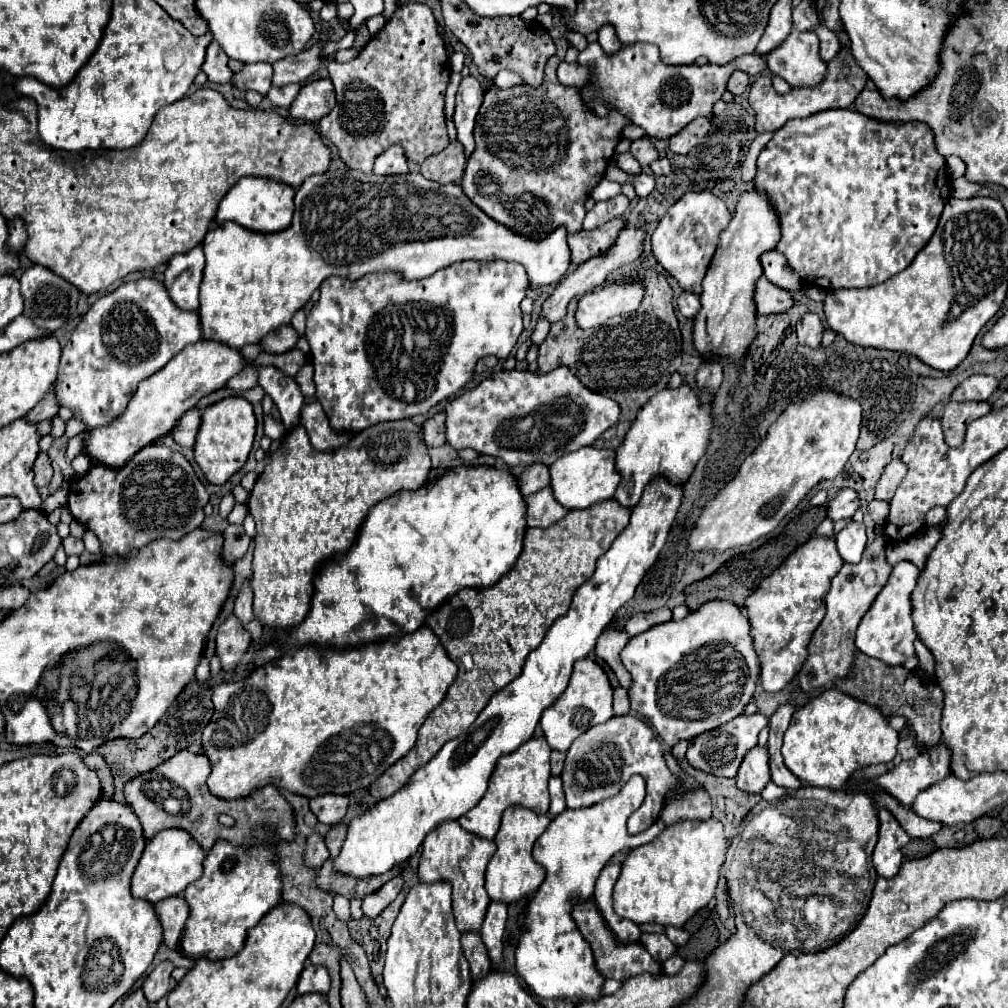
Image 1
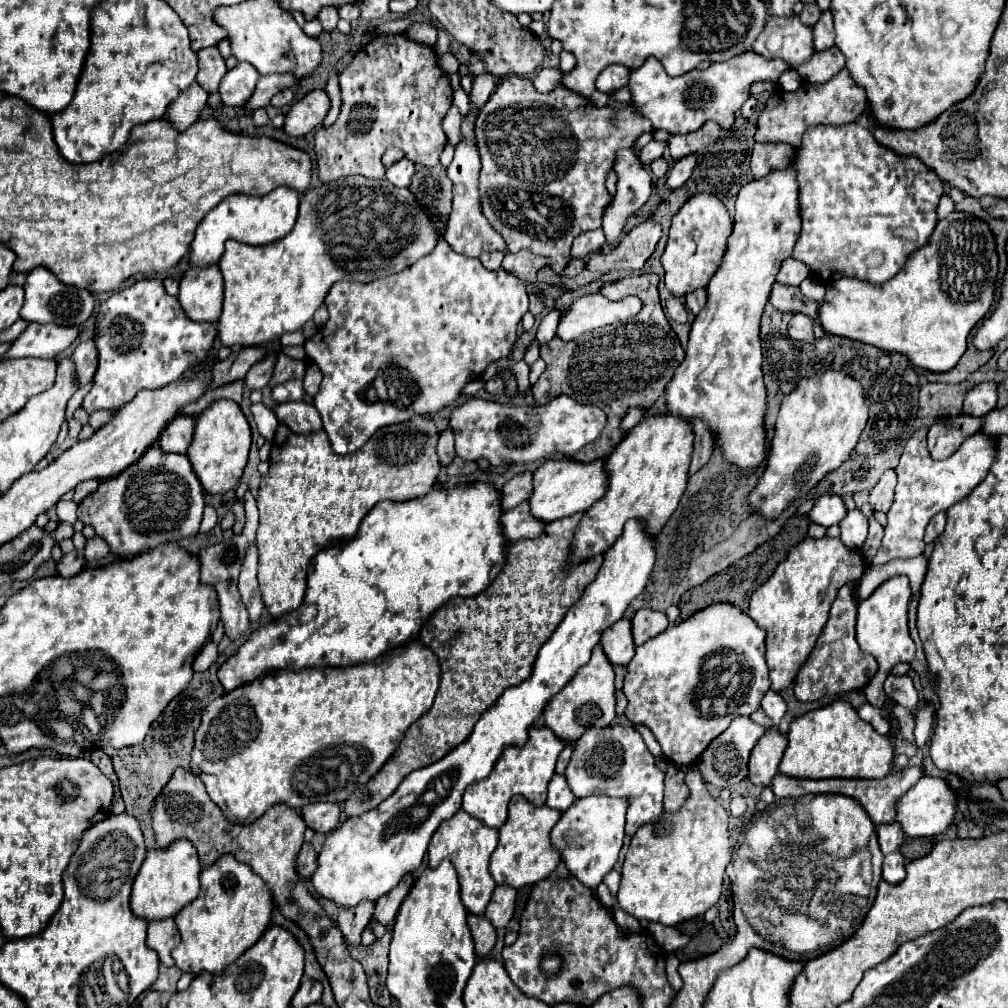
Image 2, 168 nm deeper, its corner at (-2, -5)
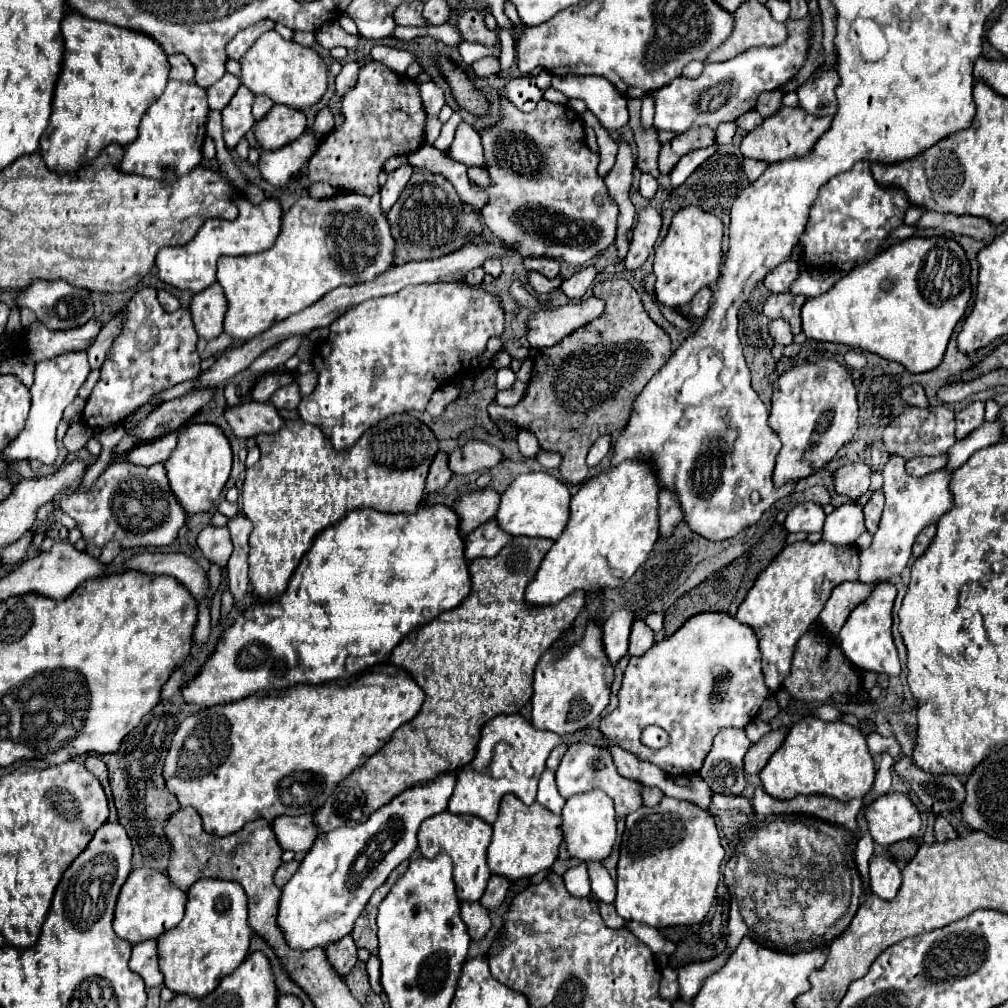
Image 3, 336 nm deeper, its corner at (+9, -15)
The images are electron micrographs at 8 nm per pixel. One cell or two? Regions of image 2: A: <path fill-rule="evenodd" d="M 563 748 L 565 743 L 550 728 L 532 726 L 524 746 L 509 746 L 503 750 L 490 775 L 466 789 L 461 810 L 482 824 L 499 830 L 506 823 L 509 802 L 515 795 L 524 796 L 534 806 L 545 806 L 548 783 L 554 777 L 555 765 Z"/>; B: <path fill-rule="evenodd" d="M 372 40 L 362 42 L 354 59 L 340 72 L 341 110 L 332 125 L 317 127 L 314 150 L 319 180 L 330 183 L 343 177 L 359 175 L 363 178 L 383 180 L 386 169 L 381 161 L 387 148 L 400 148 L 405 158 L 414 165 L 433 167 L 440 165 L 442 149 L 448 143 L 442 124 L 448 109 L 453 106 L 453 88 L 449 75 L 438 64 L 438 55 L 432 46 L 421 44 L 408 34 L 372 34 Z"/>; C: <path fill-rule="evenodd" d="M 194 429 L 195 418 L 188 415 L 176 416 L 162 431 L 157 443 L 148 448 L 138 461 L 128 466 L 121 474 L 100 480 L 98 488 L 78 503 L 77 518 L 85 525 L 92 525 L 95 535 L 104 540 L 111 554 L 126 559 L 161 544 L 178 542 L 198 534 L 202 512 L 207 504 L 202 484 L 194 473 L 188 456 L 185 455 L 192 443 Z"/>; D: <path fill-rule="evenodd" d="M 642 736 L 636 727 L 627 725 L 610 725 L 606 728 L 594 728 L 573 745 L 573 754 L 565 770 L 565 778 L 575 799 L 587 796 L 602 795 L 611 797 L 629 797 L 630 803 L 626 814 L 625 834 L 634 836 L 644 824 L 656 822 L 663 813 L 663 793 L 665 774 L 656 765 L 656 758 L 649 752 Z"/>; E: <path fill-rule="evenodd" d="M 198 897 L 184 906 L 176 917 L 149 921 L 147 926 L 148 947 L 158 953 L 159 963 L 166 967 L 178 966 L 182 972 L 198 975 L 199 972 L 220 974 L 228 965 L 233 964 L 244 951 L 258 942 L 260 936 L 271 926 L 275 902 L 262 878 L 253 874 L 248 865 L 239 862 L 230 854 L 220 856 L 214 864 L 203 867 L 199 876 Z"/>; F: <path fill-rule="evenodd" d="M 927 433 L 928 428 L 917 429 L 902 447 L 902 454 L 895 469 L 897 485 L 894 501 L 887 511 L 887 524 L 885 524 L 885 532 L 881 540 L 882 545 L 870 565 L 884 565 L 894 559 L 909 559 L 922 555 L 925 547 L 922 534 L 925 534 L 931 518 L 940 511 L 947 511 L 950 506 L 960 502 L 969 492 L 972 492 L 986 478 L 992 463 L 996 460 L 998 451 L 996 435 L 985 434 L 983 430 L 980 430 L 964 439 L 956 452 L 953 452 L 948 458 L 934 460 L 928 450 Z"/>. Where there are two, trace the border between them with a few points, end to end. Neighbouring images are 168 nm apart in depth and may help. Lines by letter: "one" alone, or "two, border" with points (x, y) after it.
A: one
B: one
C: two, border (156, 443), (164, 451), (184, 454)
D: one
E: two, border (175, 917), (175, 926), (181, 938), (171, 951), (171, 957), (175, 964)
F: one

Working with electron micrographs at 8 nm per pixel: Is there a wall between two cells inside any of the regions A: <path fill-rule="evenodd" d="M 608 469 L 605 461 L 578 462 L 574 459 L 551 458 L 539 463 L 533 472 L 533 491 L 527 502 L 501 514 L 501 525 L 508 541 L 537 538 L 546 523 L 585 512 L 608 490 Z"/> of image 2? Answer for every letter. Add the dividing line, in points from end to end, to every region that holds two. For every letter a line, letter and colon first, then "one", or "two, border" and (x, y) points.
A: two, border (527, 500), (531, 513), (545, 523)

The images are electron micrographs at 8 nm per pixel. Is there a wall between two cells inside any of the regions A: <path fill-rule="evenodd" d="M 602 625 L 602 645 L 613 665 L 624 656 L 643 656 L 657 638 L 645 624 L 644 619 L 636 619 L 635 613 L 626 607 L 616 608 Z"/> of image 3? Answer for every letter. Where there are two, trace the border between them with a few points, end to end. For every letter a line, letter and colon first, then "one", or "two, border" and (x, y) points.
A: two, border (635, 618), (632, 621), (628, 637), (628, 652)

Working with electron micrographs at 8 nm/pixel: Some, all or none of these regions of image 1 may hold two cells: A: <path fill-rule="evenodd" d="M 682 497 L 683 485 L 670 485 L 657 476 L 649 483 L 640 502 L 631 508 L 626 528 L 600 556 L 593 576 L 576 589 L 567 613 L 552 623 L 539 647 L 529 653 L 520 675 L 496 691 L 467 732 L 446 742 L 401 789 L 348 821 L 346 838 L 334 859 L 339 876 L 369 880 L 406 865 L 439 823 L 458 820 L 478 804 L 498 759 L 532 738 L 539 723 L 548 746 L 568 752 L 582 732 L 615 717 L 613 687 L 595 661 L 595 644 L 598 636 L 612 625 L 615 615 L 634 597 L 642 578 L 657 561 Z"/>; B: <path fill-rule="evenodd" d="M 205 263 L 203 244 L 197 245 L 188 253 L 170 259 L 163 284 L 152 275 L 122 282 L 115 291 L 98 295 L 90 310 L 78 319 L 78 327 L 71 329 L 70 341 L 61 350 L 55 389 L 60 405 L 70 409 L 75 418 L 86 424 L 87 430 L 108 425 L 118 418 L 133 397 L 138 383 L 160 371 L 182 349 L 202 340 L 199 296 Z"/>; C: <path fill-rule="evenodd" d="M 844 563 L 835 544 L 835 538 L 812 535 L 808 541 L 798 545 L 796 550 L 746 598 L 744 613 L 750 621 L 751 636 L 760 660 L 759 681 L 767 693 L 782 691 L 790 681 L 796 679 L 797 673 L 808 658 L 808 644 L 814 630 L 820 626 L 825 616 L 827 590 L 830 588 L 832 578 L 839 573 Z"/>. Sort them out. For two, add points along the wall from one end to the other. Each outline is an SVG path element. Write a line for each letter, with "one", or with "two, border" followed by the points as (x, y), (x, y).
A: two, border (592, 655), (580, 658), (572, 666), (565, 688), (541, 714), (539, 722)
B: two, border (163, 284), (169, 298), (178, 307), (186, 310), (198, 310)
C: one

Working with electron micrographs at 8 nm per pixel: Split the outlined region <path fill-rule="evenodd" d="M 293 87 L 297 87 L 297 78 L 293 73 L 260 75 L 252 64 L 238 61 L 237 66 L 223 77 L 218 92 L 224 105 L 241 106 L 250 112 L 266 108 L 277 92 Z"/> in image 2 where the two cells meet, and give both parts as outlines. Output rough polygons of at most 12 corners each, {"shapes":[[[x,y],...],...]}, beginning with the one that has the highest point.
{"shapes":[[[246,61],[227,72],[218,87],[223,104],[245,107],[259,76]],[[293,73],[259,76],[247,112],[266,108],[277,92],[297,87]]]}

